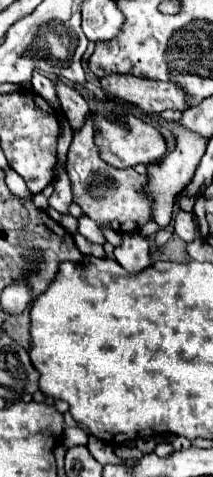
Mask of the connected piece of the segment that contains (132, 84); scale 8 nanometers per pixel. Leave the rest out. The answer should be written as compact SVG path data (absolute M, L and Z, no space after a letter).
M108 74L100 78L100 84L108 94L140 106L148 114L160 114L168 108L186 108L184 92L180 92L176 84L138 78L134 74Z

